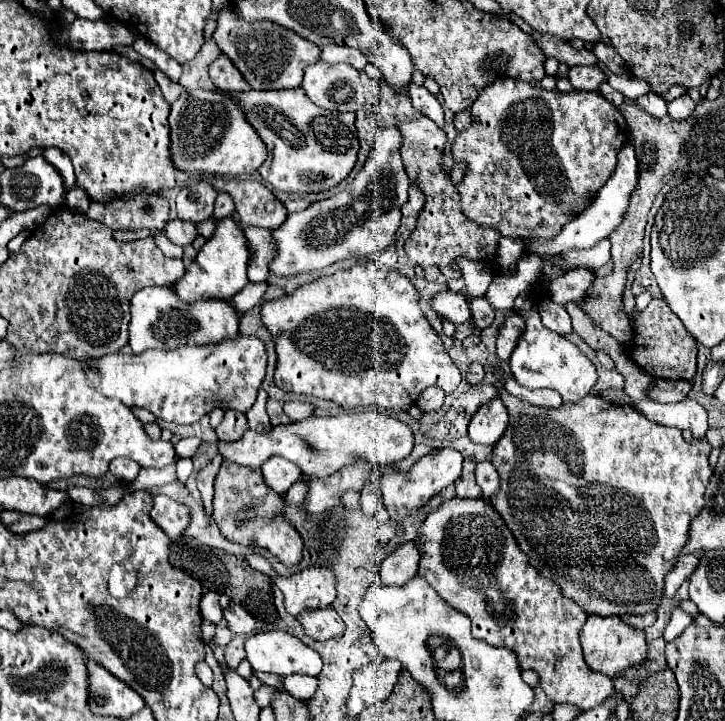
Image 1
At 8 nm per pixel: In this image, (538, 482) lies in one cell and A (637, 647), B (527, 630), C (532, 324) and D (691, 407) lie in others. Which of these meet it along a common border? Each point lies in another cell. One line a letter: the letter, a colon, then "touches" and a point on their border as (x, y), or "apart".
A: touches (603, 616)
B: touches (532, 564)
C: touches (576, 400)
D: touches (653, 421)

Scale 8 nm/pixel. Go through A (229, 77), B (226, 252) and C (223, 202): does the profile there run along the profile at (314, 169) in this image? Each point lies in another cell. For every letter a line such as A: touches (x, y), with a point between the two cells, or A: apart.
A: touches (237, 91)
B: apart
C: apart

